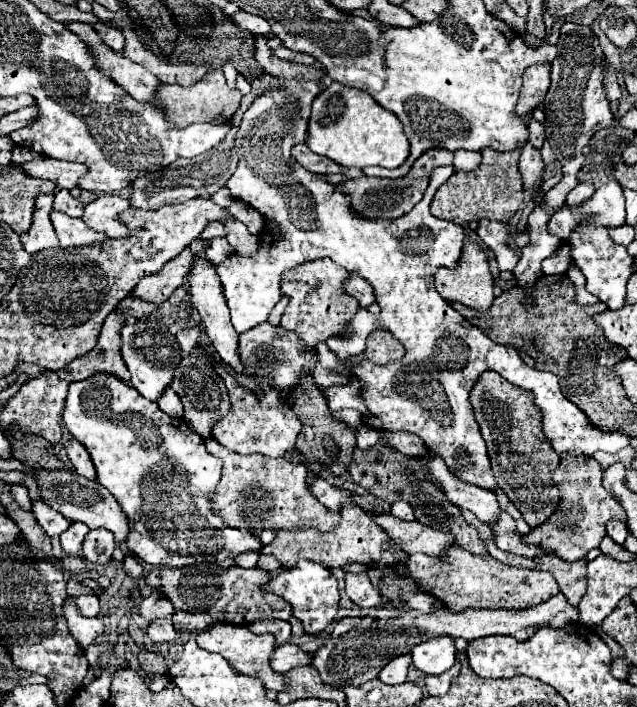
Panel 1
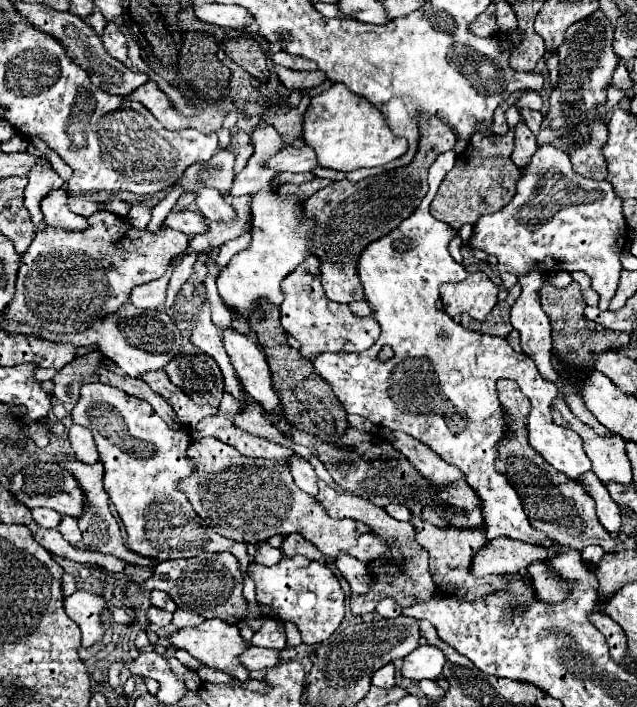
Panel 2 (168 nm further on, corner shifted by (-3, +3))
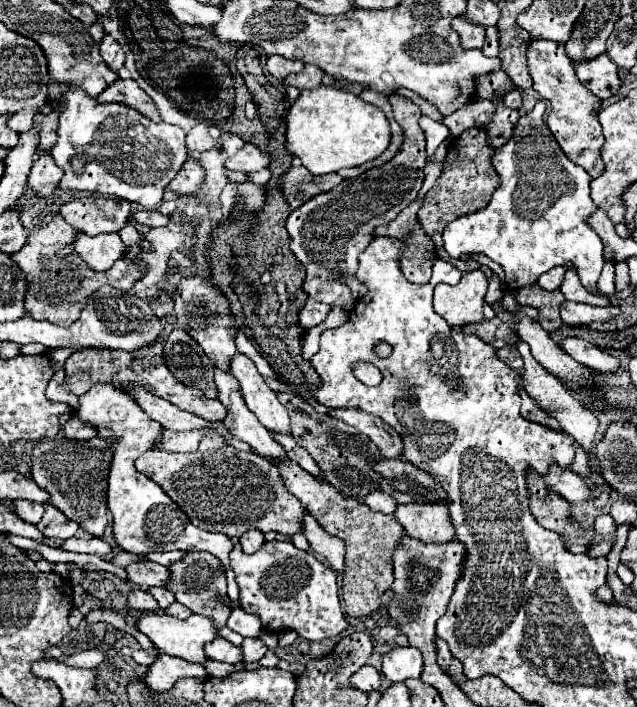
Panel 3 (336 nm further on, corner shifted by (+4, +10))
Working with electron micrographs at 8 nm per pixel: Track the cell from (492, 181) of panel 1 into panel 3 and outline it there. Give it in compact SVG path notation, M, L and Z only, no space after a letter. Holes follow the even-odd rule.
M466 129L462 137L456 137L450 147L444 161L444 169L436 185L426 193L424 205L418 211L418 221L424 229L424 233L434 241L438 249L442 249L442 233L450 221L456 217L462 217L466 213L474 213L478 209L484 209L492 197L492 193L498 189L498 173L492 165L492 145L488 143L488 131L486 129Z

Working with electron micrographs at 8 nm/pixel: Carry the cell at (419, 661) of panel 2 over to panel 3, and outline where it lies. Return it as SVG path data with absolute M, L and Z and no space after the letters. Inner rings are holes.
M394 647L382 659L382 673L392 681L400 683L408 677L420 677L424 667L422 653L416 647Z

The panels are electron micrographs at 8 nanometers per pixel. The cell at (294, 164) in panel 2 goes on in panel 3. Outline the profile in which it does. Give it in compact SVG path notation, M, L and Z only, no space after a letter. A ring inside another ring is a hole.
M246 143L236 155L226 161L226 167L232 171L260 171L266 169L272 161L272 155L266 149L256 147L254 143Z

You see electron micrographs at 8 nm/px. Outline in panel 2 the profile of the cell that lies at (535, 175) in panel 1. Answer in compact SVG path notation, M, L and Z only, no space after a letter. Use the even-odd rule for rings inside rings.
M519 122L513 128L513 132L515 132L515 146L513 146L511 158L517 168L523 168L529 162L529 158L535 154L537 140L535 140L535 134L523 122Z

